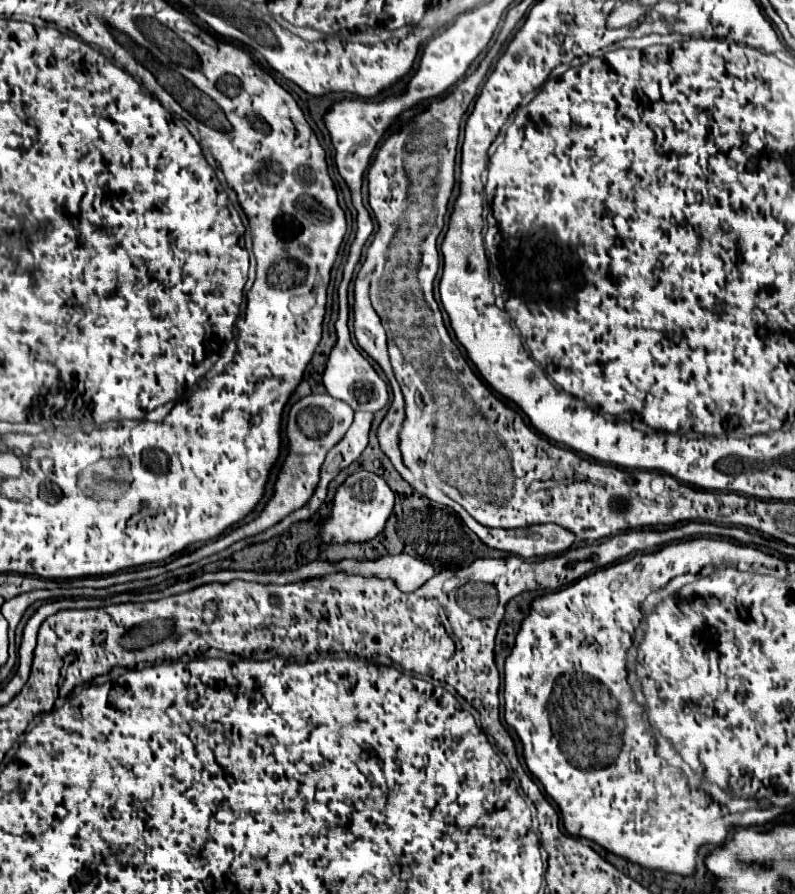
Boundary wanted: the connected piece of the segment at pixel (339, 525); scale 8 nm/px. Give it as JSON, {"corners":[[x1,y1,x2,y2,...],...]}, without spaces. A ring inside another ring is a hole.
{"corners":[[366,469,356,471,338,487,336,497,334,497,332,515,328,519,324,519,320,535,326,543,370,541,384,529,384,523,386,523,388,515,392,513,392,507,394,507,394,493,388,487,388,483,372,471,366,471],[340,509,346,509,346,515,342,515]]}

